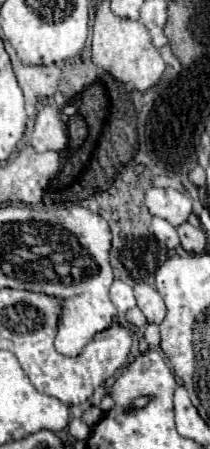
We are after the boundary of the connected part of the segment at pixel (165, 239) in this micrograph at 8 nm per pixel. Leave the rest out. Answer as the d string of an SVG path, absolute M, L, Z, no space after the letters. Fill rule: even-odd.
M152 218L150 230L152 230L154 236L156 236L162 244L166 244L168 248L178 248L178 246L180 246L180 238L178 238L176 228L174 228L170 222L166 222L164 218Z

